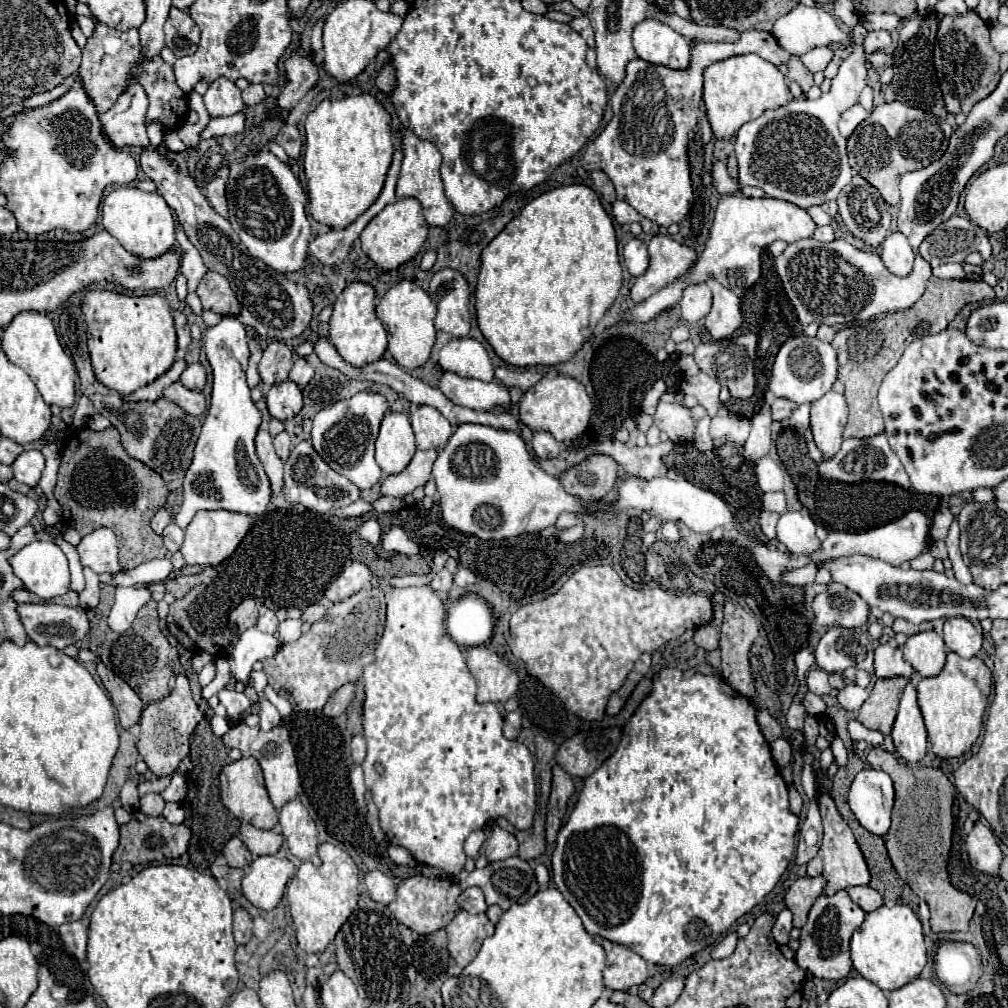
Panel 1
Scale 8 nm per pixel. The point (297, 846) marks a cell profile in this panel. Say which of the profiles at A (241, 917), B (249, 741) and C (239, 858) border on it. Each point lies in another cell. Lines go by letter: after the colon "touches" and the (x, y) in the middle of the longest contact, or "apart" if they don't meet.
A: apart
B: touches (286, 803)
C: apart

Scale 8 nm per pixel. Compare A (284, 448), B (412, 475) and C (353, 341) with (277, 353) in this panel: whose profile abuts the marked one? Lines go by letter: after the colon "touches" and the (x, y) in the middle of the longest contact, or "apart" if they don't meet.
A: apart
B: apart
C: apart

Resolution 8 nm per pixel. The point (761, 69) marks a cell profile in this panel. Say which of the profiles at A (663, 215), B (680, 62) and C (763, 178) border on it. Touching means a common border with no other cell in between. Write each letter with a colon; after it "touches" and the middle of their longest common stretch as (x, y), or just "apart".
A: touches (730, 57)
B: apart
C: touches (761, 115)

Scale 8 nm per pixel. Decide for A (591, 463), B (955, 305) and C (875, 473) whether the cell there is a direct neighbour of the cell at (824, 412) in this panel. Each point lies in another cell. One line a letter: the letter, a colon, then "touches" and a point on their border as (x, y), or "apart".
A: apart
B: touches (847, 414)
C: touches (838, 450)

